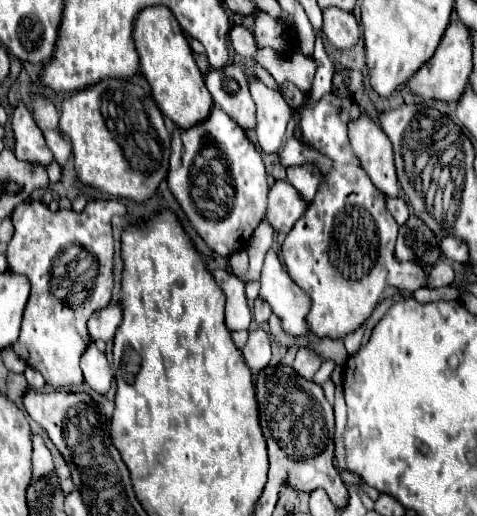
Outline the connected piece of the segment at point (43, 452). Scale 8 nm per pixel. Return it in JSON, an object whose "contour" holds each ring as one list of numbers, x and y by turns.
{"contour":[[40,436,32,438,32,464,34,464,34,478,44,478,52,474,54,468,52,454]]}

